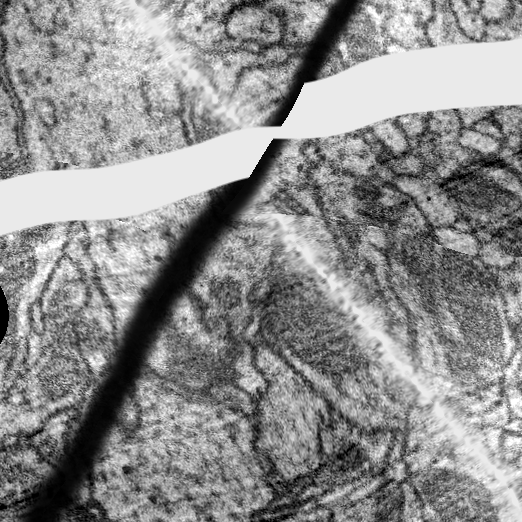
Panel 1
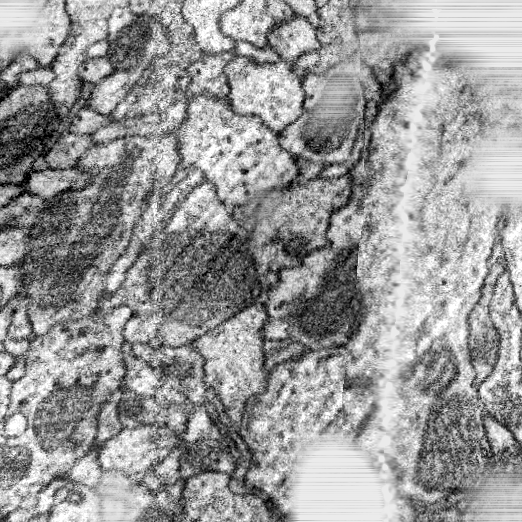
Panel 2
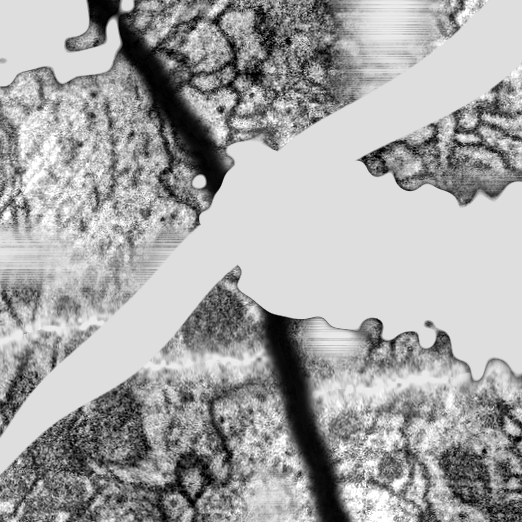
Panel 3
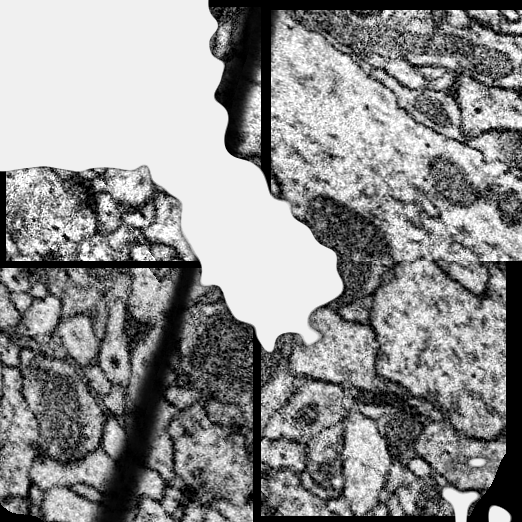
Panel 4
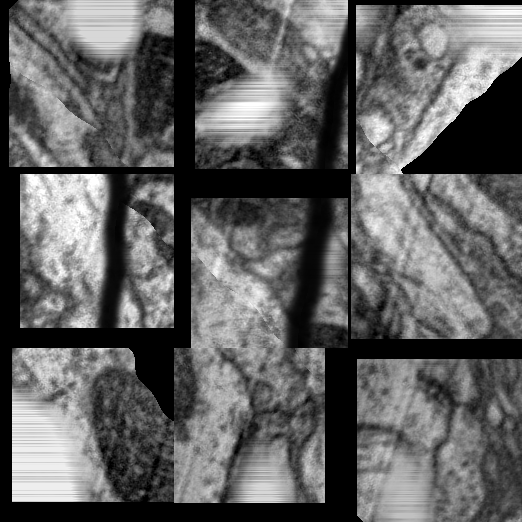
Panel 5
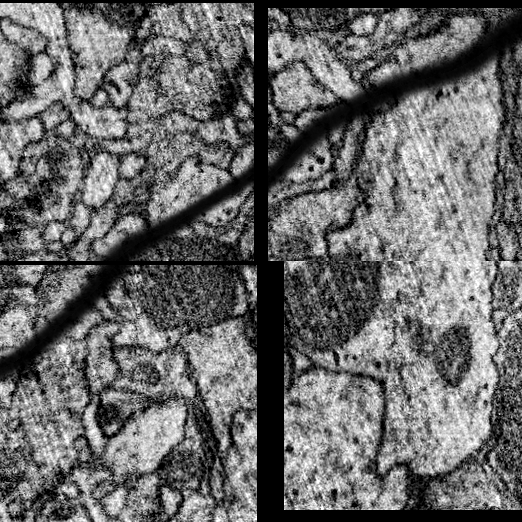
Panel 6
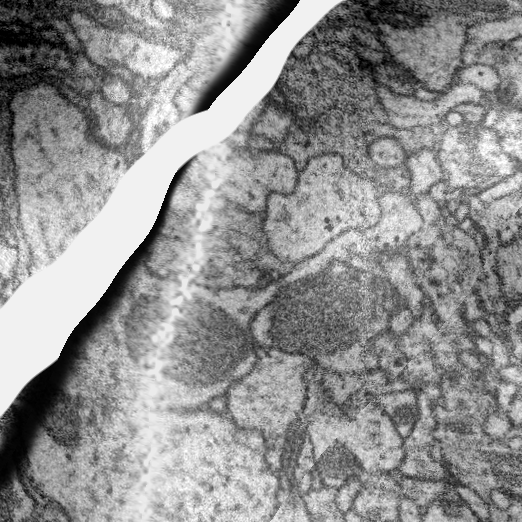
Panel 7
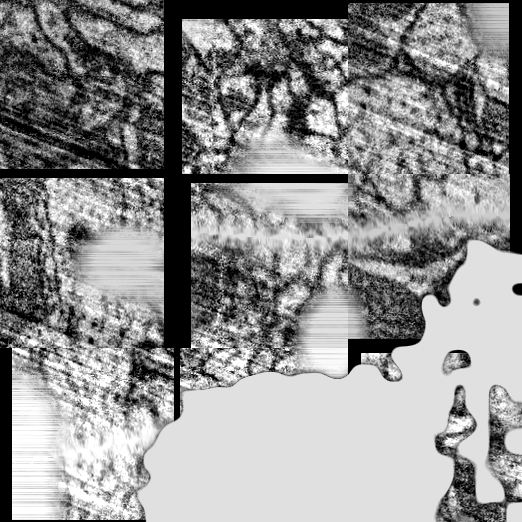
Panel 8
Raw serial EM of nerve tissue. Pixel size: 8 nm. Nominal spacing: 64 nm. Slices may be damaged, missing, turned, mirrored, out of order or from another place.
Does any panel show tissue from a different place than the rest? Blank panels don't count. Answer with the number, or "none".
5

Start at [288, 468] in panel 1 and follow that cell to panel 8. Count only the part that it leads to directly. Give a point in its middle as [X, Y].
[440, 44]

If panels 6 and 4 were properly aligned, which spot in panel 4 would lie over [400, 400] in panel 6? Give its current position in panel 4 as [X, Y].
[471, 260]

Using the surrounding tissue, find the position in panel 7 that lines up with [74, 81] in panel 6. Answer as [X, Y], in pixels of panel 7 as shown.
[452, 85]

